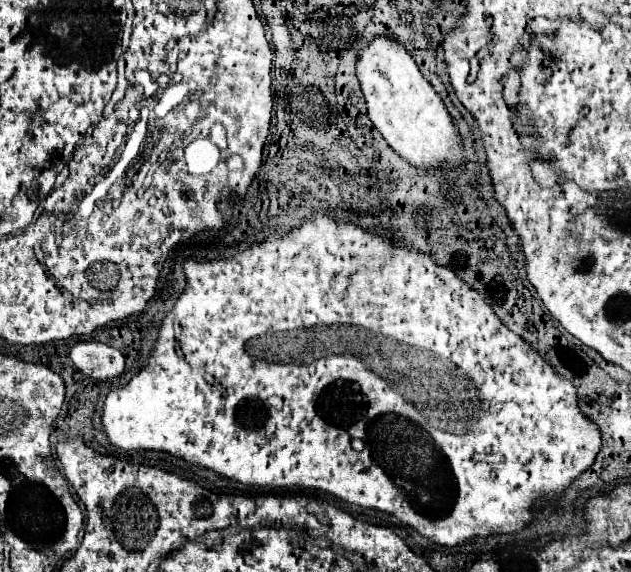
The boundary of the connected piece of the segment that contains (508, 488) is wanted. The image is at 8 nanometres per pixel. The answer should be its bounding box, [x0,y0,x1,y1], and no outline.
[102,209,601,547]

